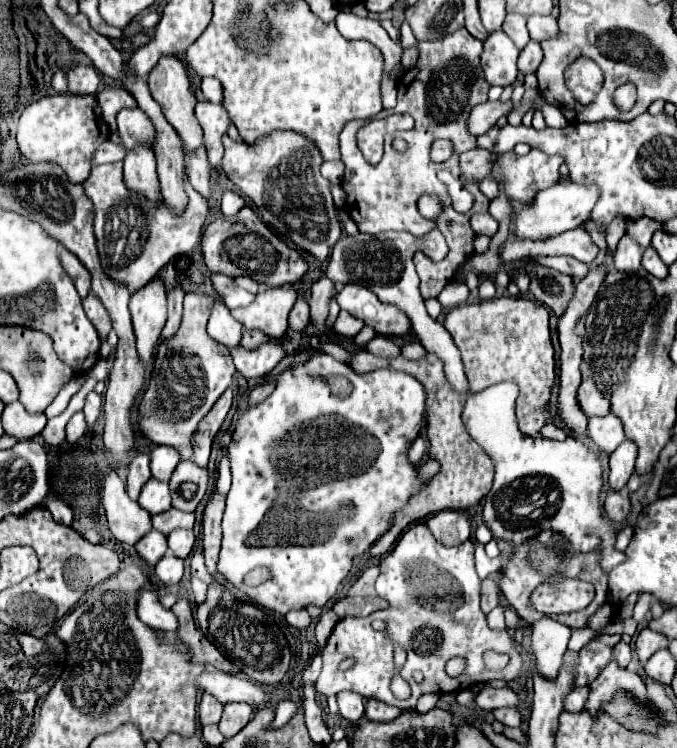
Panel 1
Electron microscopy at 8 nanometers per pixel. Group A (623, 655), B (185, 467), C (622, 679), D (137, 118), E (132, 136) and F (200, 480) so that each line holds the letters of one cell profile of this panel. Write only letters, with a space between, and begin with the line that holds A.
A
B F
C
D E

